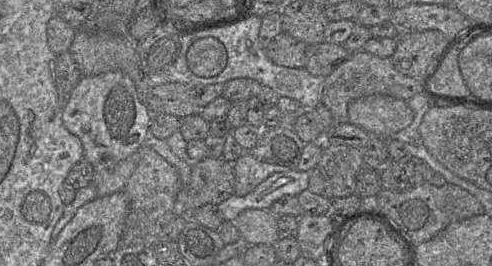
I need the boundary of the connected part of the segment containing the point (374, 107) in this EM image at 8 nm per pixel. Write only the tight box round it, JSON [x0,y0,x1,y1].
[348,94,413,139]

